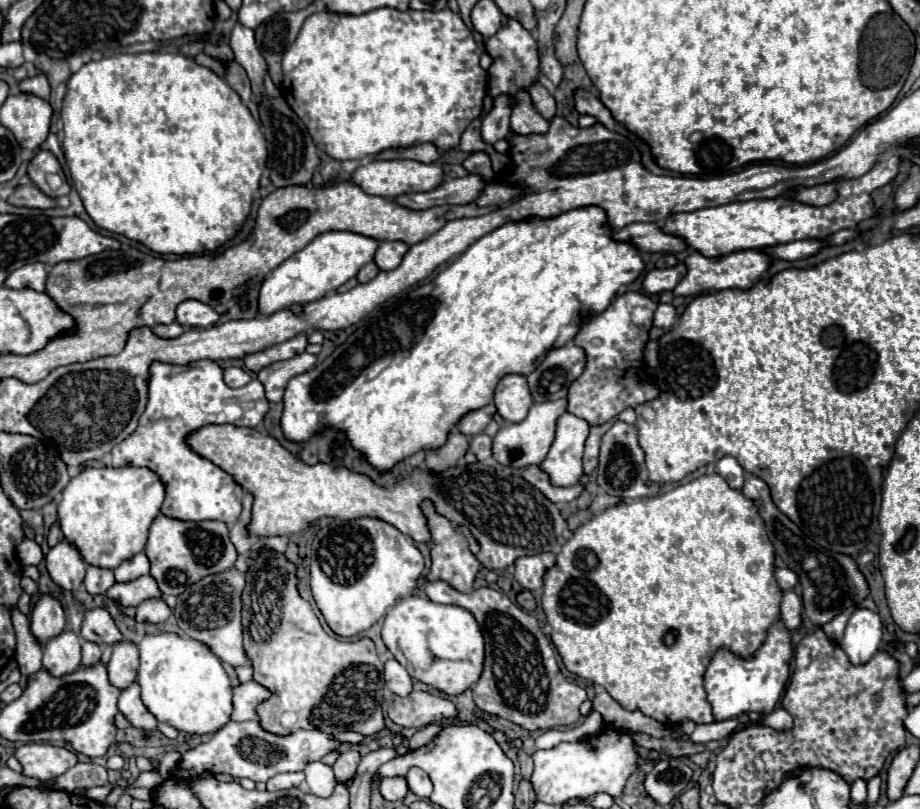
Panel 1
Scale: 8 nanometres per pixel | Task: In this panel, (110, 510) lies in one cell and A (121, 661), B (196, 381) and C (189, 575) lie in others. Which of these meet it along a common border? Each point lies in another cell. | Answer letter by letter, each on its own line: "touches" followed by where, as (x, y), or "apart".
A: apart
B: touches (152, 472)
C: touches (148, 531)

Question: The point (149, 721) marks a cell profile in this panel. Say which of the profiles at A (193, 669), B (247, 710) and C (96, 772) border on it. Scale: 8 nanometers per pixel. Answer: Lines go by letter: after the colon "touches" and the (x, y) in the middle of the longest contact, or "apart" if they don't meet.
A: touches (144, 703)
B: apart
C: apart

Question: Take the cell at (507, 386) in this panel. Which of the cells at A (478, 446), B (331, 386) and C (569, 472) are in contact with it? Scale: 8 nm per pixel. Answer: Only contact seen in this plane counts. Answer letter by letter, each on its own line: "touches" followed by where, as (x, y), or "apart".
A: apart
B: touches (501, 378)
C: apart

